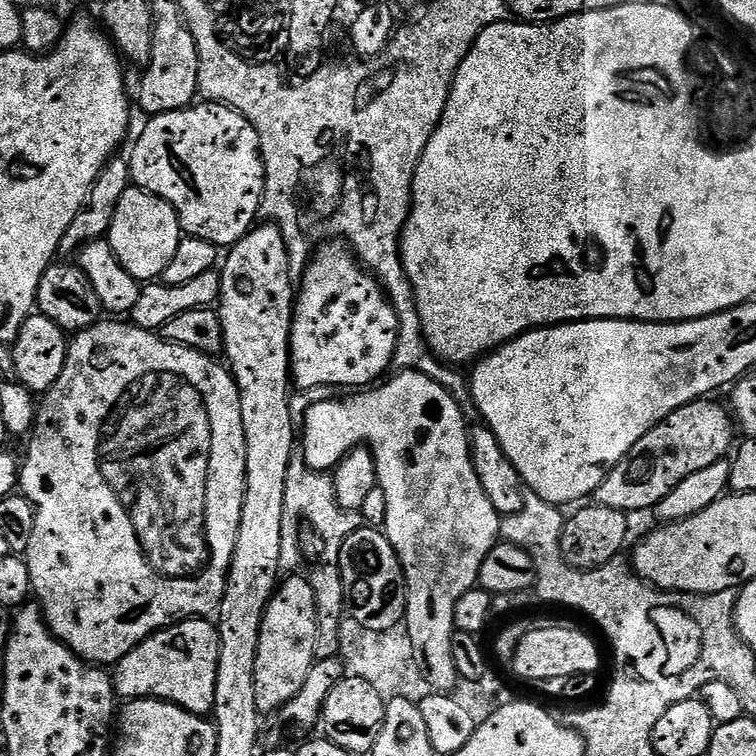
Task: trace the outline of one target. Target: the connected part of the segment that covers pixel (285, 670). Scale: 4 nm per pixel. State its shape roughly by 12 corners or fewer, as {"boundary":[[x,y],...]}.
{"boundary":[[307,575],[279,581],[264,611],[254,698],[275,714],[318,659]]}

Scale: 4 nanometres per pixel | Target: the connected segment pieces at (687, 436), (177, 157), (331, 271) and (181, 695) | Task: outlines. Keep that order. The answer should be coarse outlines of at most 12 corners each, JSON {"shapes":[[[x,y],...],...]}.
{"shapes":[[[712,398],[674,410],[596,487],[629,514],[734,448]],[[215,102],[153,116],[132,184],[227,250],[264,200],[258,130]],[[347,243],[316,248],[294,296],[290,376],[364,390],[402,321]],[[184,618],[114,668],[117,697],[207,717],[220,635]]]}

